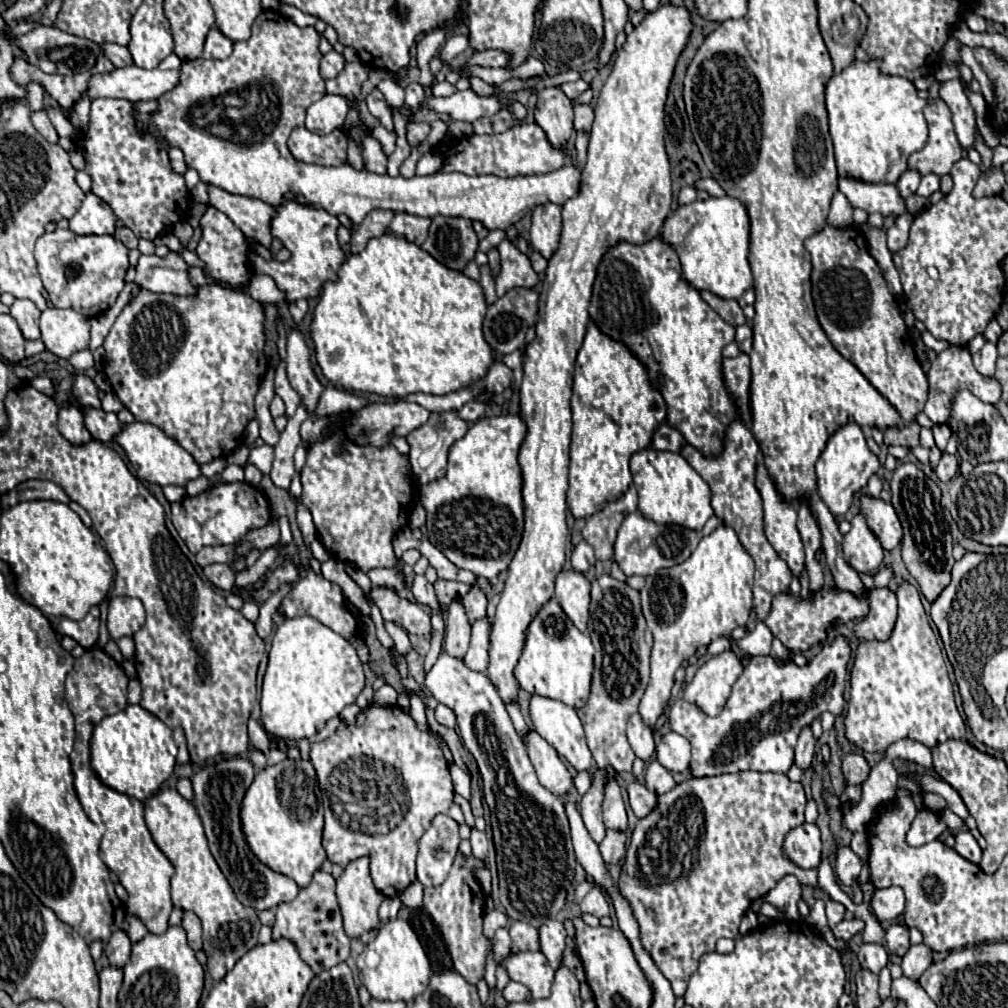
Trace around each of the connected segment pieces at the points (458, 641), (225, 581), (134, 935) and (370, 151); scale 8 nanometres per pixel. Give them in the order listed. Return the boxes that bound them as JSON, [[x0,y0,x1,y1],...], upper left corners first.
[[445,601,471,657],[203,563,235,591],[129,915,149,943],[361,133,387,175]]

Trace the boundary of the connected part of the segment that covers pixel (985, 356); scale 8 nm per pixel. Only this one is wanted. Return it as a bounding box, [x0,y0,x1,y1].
[973,343,997,377]

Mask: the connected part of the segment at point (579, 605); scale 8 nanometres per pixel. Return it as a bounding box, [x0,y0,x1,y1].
[555,571,589,631]

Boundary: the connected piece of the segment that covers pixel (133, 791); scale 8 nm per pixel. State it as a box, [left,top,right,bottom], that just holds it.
[89,705,178,801]

